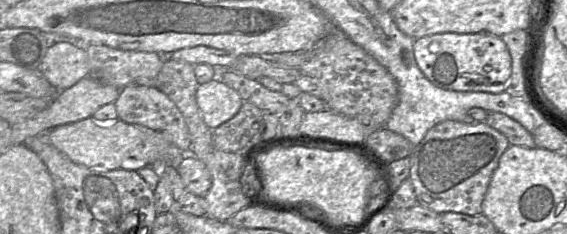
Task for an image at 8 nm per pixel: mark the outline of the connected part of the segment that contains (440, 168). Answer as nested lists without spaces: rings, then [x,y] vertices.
[[[446,120],[432,127],[414,147],[411,154],[409,178],[412,181],[417,203],[438,214],[456,212],[467,215],[482,214],[482,202],[493,172],[501,155],[510,146],[506,136],[485,122],[477,124]]]

